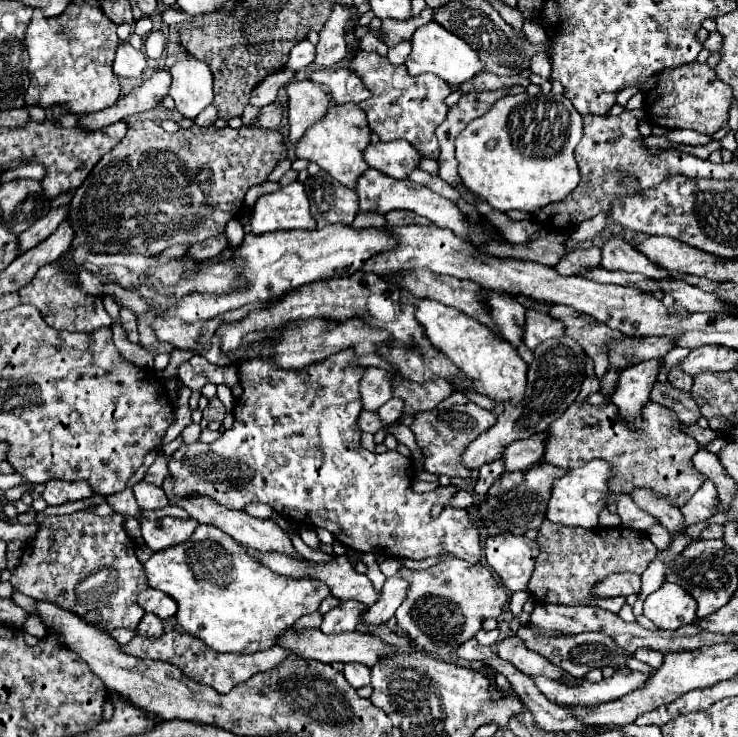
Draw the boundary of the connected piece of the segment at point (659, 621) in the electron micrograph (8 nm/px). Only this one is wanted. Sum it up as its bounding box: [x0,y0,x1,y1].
[644,582,696,630]

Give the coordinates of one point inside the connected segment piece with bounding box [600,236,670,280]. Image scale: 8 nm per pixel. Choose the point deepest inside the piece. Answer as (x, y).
(617, 254)

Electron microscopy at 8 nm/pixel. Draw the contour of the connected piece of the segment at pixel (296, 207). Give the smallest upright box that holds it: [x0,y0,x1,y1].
[250,182,316,236]

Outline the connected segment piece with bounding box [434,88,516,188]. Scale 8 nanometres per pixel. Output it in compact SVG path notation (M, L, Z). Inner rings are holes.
M502 88L502 90L484 90L484 92L470 92L466 98L460 98L460 102L456 106L452 106L448 110L446 120L436 128L436 138L440 142L440 174L446 182L454 184L458 188L458 172L456 172L456 160L454 160L454 138L460 130L464 130L464 126L486 114L494 102L498 102L500 98L508 96L516 92L514 88Z

